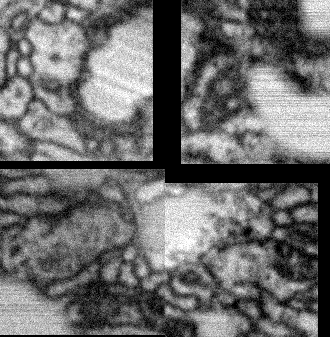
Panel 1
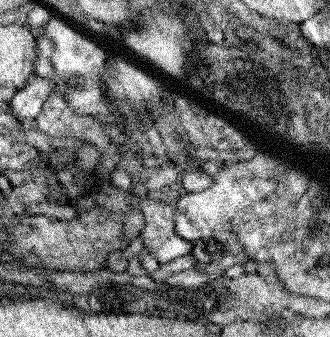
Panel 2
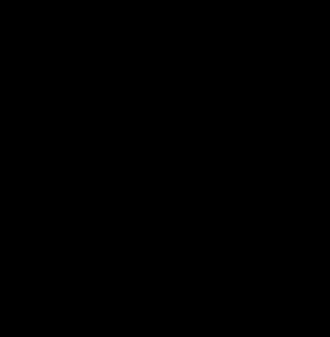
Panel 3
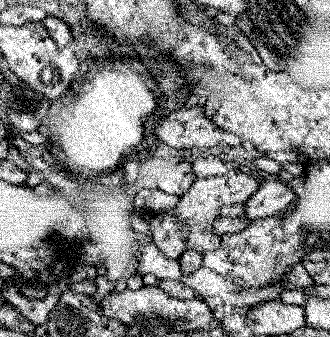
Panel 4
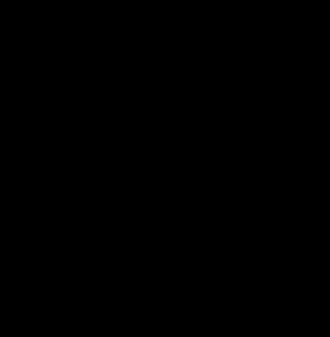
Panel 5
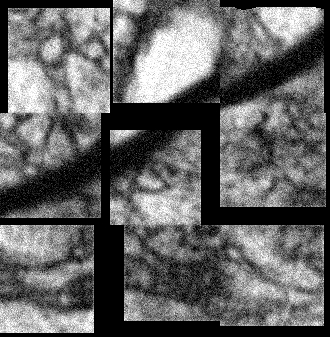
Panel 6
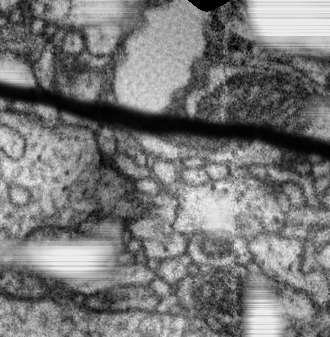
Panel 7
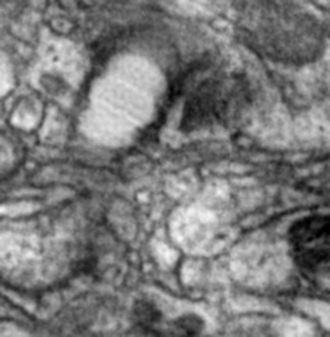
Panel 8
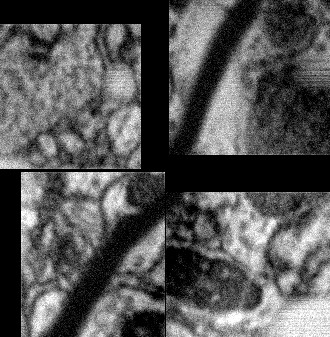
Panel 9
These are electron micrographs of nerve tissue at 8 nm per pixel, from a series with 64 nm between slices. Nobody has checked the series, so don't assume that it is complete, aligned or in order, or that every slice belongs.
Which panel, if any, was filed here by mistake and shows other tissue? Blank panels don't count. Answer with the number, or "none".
9

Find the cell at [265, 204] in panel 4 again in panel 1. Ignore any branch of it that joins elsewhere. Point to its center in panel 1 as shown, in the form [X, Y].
[309, 213]

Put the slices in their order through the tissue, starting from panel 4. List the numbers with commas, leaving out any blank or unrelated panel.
4, 8, 1, 2, 6, 7

